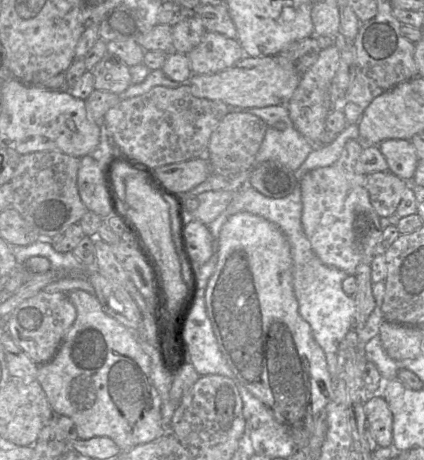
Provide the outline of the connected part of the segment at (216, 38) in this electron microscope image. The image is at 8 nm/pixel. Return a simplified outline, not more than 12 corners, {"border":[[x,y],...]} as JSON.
{"border":[[207,31],[186,55],[193,74],[214,74],[245,56],[237,39]]}

